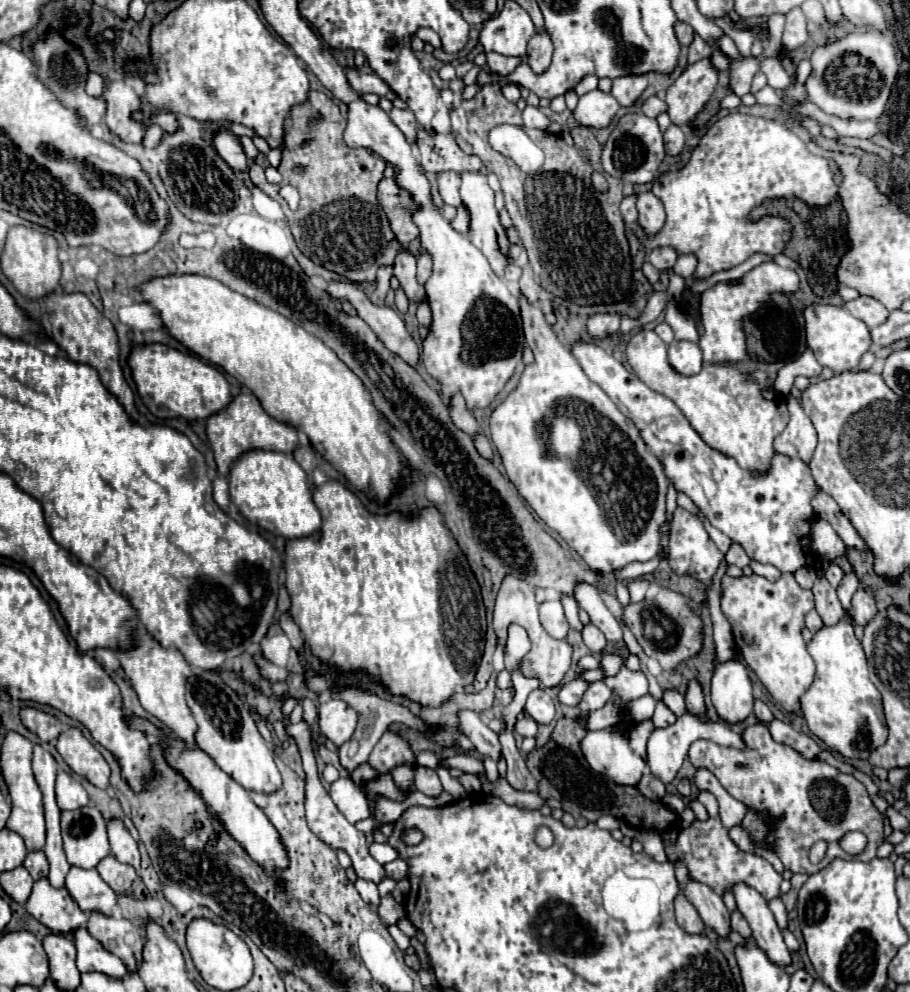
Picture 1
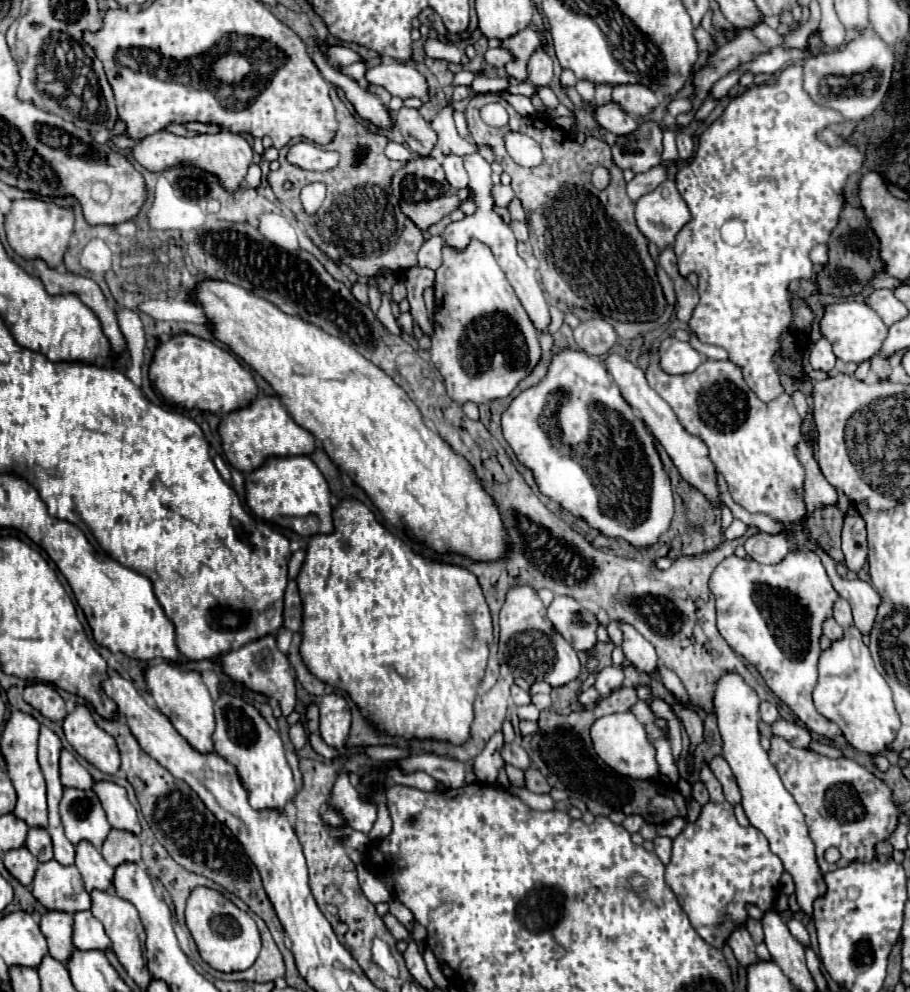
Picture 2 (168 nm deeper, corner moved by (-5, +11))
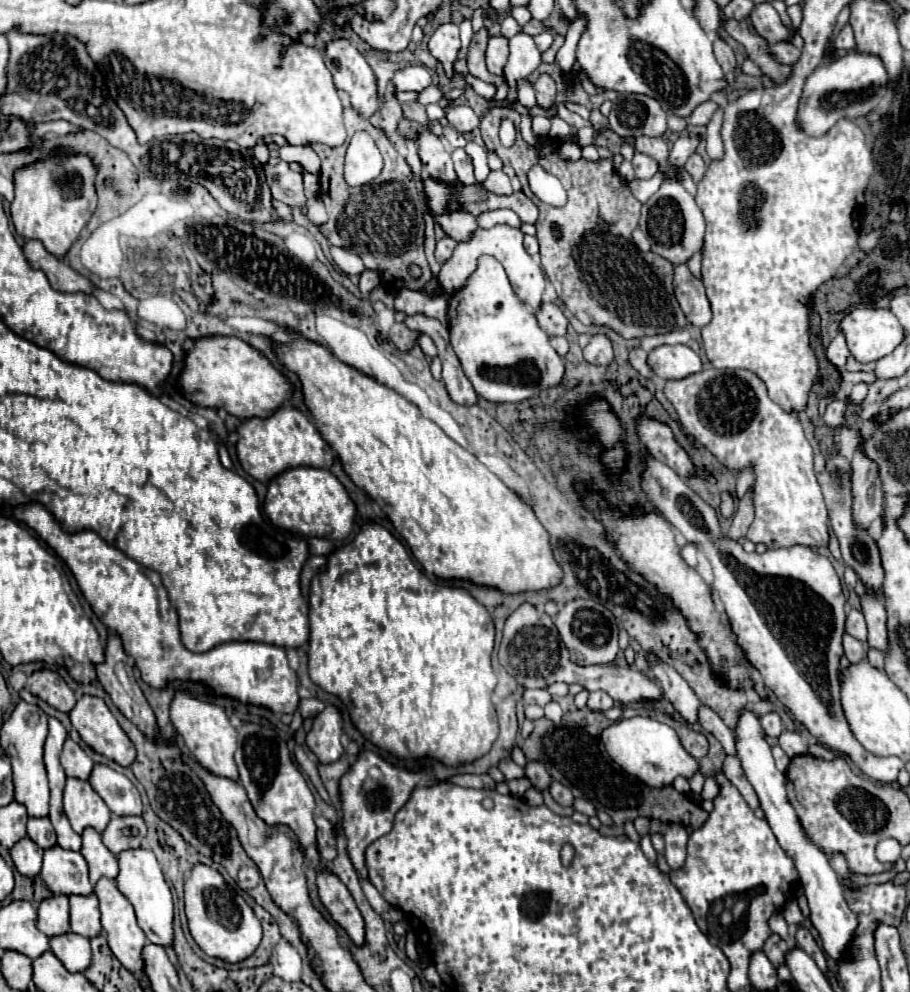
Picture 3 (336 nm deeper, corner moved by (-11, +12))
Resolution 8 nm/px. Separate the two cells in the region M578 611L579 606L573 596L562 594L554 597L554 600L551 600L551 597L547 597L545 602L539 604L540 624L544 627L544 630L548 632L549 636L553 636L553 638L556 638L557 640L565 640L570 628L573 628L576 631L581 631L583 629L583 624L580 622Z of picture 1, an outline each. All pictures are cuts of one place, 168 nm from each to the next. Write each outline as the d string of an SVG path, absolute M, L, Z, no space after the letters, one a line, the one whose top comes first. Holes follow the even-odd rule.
M565 594L558 595L557 597L562 603L562 607L564 609L569 626L571 626L571 628L575 629L576 631L581 631L583 629L583 624L580 622L578 616L579 606L576 602L576 599L574 599L573 596Z
M547 597L545 602L539 604L539 620L544 630L549 636L553 636L557 640L565 640L571 626L569 626L562 607L562 603L558 597Z

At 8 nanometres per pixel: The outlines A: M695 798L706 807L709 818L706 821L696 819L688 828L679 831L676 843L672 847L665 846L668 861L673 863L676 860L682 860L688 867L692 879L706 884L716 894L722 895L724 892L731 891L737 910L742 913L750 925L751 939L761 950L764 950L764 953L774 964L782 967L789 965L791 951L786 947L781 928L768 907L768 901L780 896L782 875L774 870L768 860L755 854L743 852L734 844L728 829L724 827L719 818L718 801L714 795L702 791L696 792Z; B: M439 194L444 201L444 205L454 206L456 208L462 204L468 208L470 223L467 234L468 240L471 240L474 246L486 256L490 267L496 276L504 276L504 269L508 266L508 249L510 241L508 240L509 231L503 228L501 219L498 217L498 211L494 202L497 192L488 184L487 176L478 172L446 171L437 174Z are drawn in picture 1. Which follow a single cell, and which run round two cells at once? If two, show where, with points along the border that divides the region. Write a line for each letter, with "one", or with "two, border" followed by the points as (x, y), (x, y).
A: two, border (731, 890), (737, 882), (744, 882), (753, 887), (767, 901)
B: two, border (461, 173), (458, 193), (463, 203)

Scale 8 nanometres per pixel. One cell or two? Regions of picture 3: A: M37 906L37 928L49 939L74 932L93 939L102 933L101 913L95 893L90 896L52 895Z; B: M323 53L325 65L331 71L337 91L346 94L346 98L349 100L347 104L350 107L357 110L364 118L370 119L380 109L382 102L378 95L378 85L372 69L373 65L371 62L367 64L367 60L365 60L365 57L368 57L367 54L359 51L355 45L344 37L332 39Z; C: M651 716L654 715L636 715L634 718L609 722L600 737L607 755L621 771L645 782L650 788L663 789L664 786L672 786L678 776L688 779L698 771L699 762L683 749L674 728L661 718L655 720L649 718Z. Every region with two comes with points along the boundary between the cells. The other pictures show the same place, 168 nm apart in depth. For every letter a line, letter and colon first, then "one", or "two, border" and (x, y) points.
A: two, border (68, 896), (69, 913), (70, 930)
B: one
C: one

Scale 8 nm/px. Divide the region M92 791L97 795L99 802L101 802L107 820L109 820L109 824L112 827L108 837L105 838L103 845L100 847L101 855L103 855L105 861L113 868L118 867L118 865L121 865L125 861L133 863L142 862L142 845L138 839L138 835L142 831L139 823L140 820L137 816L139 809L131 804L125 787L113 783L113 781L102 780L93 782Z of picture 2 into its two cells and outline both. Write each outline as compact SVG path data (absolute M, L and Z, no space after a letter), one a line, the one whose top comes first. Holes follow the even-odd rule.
M94 781L92 791L103 806L112 829L140 835L139 809L131 804L125 787L113 781Z
M112 828L100 847L101 855L113 868L118 867L125 861L142 862L141 851L142 845L138 835Z

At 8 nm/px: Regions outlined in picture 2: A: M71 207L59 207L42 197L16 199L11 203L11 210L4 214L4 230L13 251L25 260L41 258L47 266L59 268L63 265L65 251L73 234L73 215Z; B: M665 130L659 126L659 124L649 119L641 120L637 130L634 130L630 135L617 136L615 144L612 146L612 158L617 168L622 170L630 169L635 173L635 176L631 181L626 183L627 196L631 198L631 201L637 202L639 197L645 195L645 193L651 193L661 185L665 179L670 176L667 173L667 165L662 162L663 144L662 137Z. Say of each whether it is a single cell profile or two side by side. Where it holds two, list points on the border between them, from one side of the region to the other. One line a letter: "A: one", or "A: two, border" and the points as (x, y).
A: one
B: two, border (662, 163), (655, 164), (651, 168), (635, 174)

